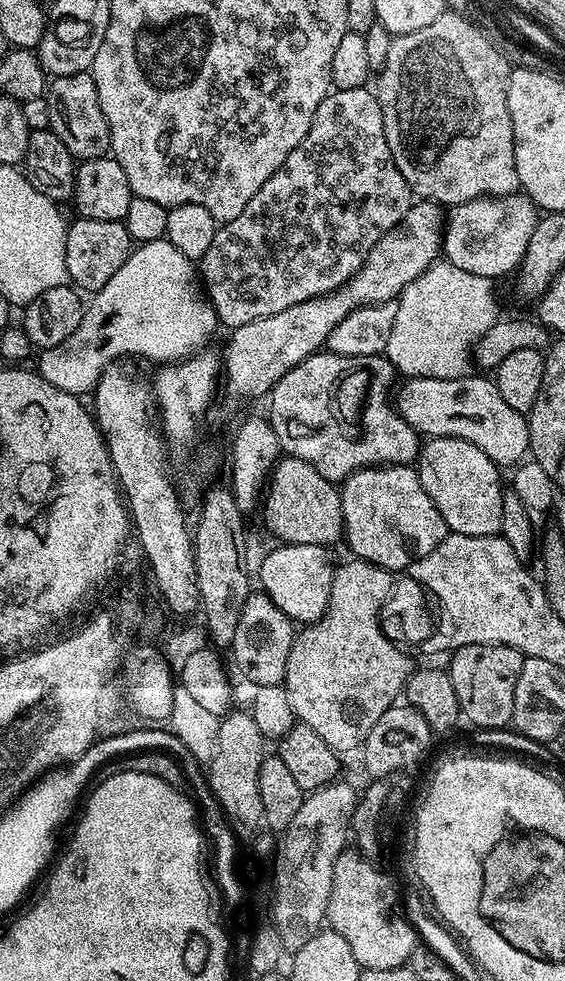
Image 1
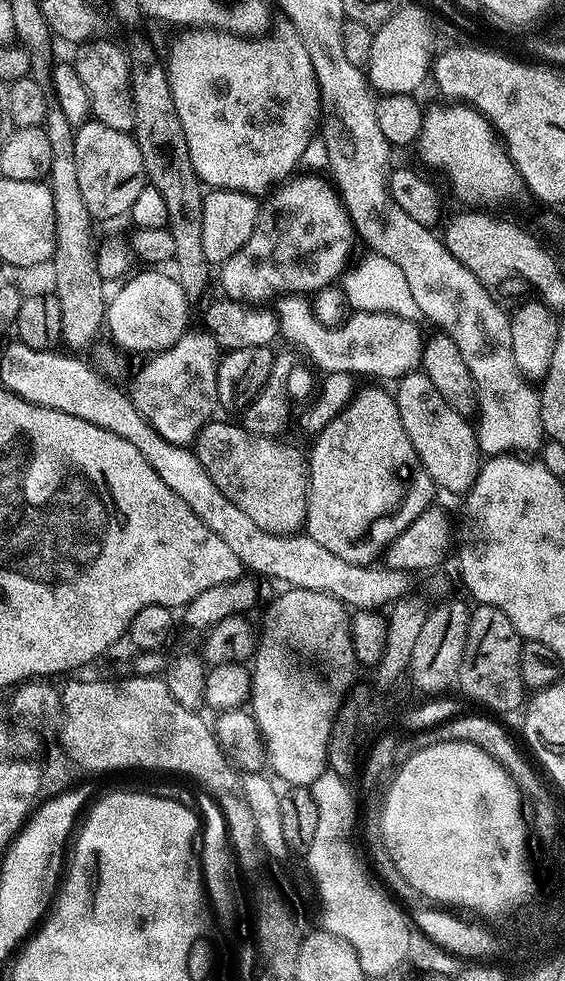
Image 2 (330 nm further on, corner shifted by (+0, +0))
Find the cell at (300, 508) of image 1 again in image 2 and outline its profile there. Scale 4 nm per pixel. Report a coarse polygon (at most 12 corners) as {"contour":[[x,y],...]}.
{"contour":[[213,419],[198,462],[262,530],[305,527],[308,461]]}

